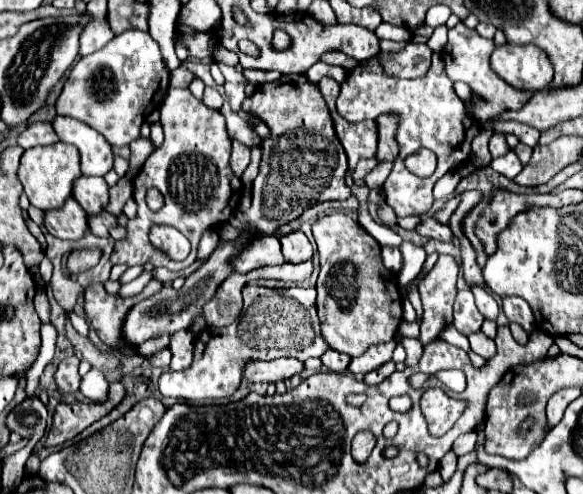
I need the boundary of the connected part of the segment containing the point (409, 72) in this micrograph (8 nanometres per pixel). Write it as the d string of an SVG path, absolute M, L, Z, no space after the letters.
M407 43L405 49L397 53L379 51L383 69L387 75L397 79L417 79L423 77L431 65L431 49L425 43Z

